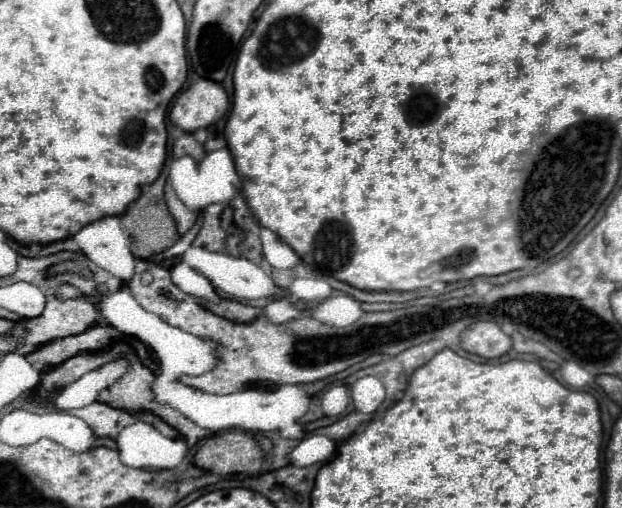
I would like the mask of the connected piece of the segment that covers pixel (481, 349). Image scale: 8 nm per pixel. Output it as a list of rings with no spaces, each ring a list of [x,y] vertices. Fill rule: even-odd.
[[[475,322],[463,332],[463,350],[477,354],[481,358],[499,358],[511,348],[511,338],[495,322]]]

